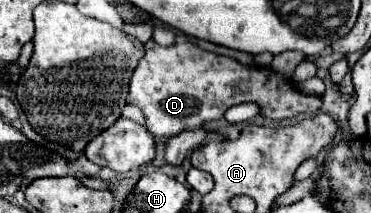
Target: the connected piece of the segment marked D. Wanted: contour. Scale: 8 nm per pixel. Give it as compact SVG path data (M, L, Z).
M177 35L169 47L161 47L151 39L145 43L145 57L131 77L127 103L141 107L147 119L147 131L155 137L173 137L181 131L203 127L209 121L221 119L229 107L245 101L257 103L259 113L275 121L291 119L299 113L315 113L323 105L319 95L299 91L291 79L269 69L243 65L231 57L203 51L189 43L185 35Z

